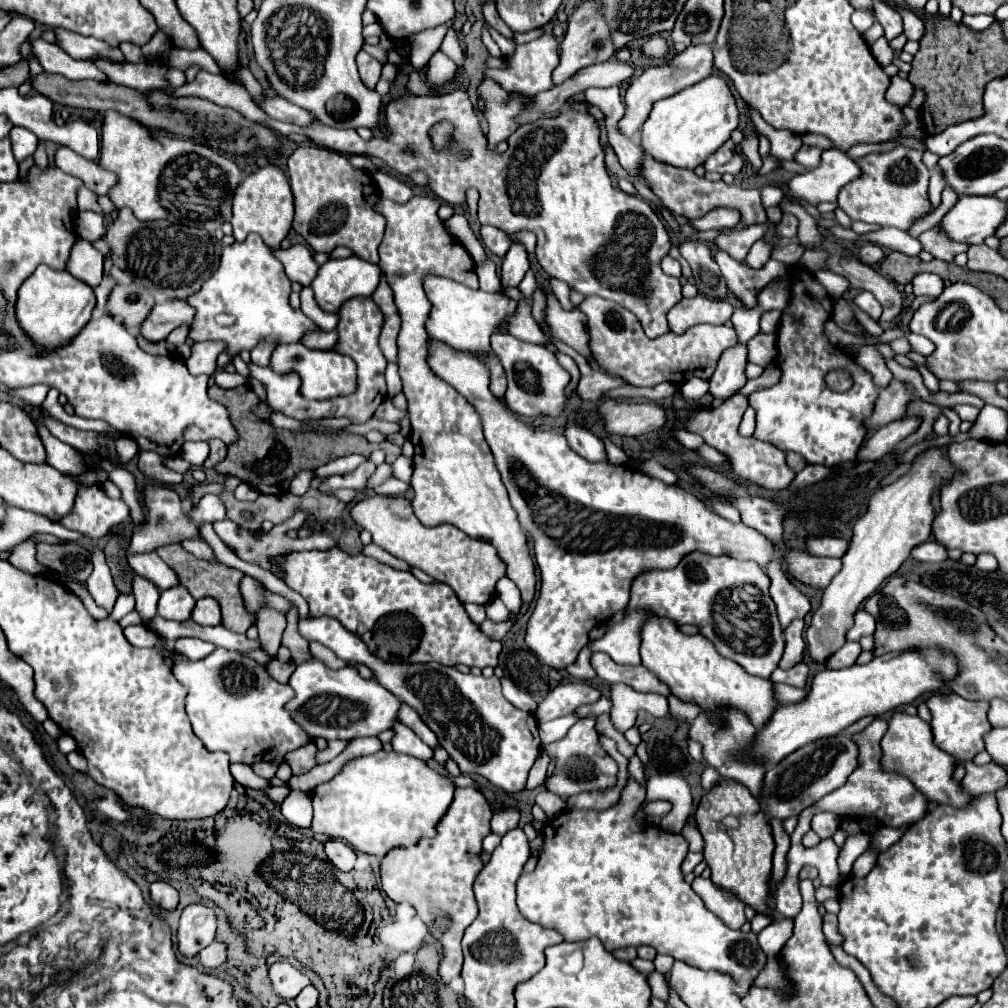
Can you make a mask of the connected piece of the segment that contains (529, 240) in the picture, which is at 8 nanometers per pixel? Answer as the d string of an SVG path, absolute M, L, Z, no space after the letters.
M523 230L521 232L513 232L513 234L509 234L509 240L525 246L525 250L529 254L535 252L535 234L533 232L523 232Z

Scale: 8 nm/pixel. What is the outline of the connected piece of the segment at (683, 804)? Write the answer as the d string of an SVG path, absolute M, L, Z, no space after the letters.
M657 772L646 779L643 804L656 800L671 800L673 810L662 819L661 828L679 833L694 811L692 795L685 780L673 772Z

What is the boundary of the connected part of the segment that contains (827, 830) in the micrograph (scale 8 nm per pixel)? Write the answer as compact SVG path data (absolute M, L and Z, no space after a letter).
M821 812L816 814L811 820L811 828L815 830L815 834L825 840L825 838L831 838L837 830L839 830L839 824L841 824L841 818L837 814Z

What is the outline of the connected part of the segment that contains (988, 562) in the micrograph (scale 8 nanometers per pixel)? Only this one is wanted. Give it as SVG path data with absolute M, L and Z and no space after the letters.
M979 554L977 562L975 562L975 568L983 570L983 572L995 572L997 570L997 560L991 554Z

